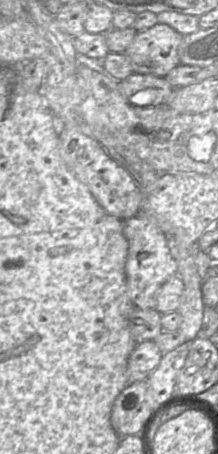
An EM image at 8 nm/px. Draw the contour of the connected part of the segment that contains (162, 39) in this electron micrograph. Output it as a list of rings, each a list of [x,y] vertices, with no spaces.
[[[157,23],[149,29],[137,32],[124,54],[129,58],[134,73],[164,77],[173,68],[180,65],[178,48],[183,37],[169,25]]]

